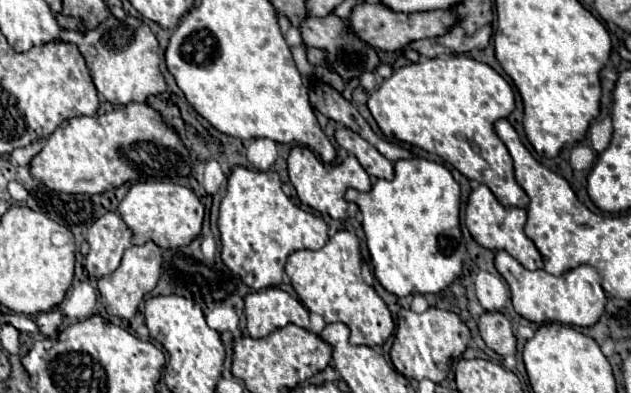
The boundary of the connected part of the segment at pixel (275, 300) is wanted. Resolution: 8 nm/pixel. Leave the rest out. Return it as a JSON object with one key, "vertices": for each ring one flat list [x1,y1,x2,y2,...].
{"vertices":[[277,287,249,293,245,297,245,317,253,339,265,337,289,323,303,329,309,327,309,311,295,297]]}

